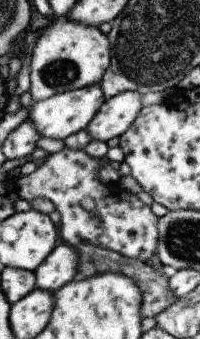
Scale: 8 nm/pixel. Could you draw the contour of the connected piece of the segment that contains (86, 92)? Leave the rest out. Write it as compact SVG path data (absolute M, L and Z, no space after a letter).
M100 83L92 84L88 87L65 91L49 98L31 103L28 108L28 116L37 132L41 137L49 137L54 139L67 138L70 134L83 130L88 122L94 117L97 109L105 102Z

